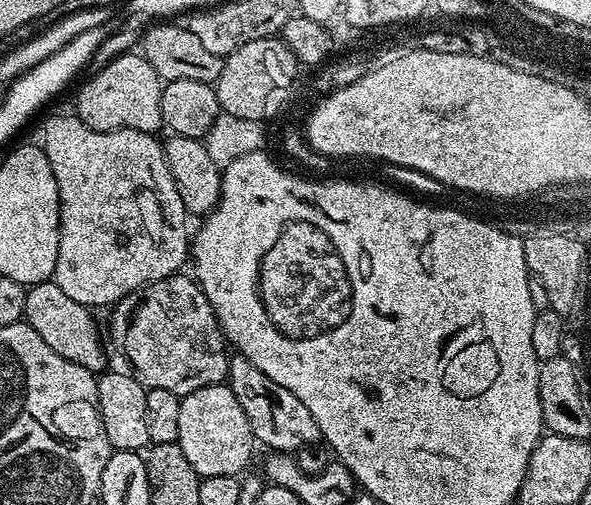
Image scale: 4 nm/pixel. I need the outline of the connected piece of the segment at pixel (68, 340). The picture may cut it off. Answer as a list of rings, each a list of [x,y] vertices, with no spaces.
[[[54,281],[36,283],[27,287],[25,309],[23,310],[25,322],[33,329],[37,329],[41,341],[45,341],[45,345],[49,345],[49,349],[53,349],[53,353],[61,353],[61,357],[65,357],[65,361],[73,361],[85,369],[99,373],[108,366],[107,355],[103,352],[103,339],[99,336],[99,327],[91,315],[94,315],[92,308],[81,305],[77,301],[73,301],[73,297],[61,293],[61,289]]]

